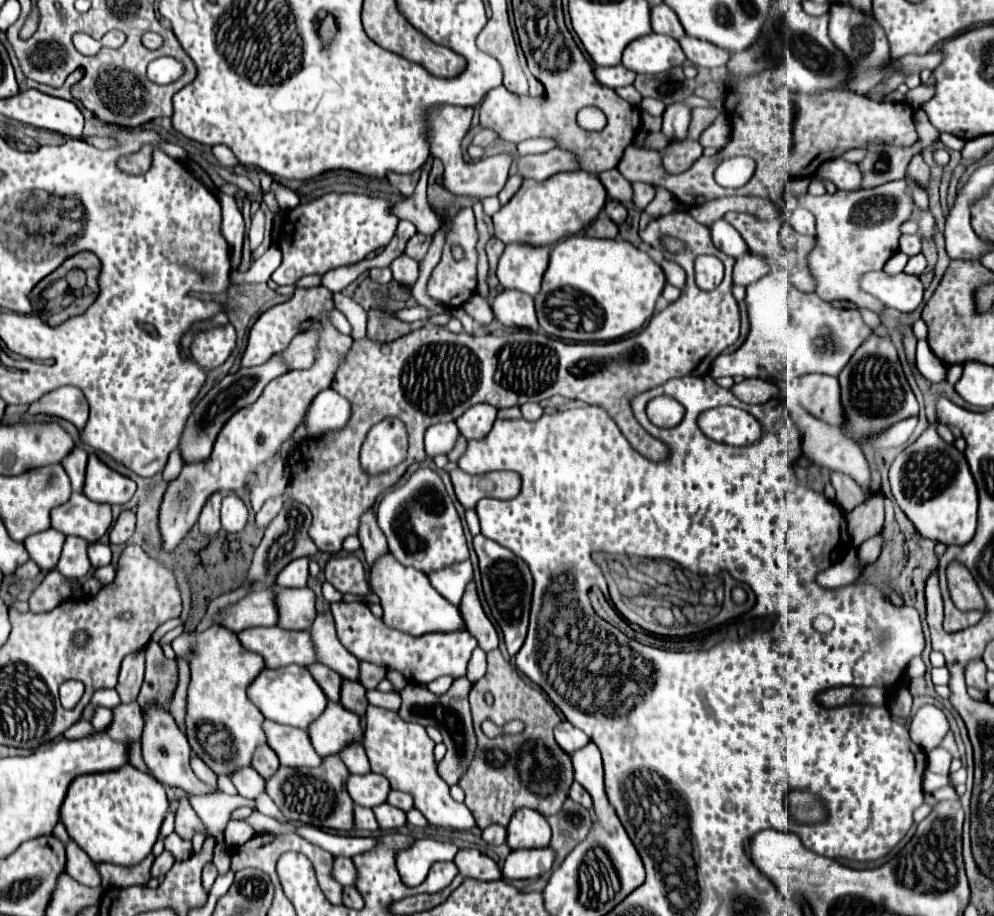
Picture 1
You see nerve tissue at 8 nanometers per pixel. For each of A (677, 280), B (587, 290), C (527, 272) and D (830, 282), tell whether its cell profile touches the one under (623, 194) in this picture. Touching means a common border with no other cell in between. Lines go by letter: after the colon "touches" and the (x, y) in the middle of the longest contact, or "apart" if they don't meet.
A: apart
B: apart
C: apart
D: apart

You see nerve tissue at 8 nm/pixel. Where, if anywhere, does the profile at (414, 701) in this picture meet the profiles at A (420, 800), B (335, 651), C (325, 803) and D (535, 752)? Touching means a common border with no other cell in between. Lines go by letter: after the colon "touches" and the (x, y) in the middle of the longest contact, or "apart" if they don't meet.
A: touches (409, 721)
B: apart
C: apart
D: touches (475, 740)

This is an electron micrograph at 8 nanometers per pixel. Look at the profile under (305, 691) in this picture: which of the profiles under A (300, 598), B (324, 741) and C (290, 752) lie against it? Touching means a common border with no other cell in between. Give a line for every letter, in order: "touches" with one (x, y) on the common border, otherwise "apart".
A: apart
B: touches (319, 715)
C: touches (285, 724)

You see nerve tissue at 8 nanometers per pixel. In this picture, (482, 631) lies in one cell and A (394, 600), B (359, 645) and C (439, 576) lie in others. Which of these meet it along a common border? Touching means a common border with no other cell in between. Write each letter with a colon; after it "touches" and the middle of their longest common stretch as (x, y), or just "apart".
A: touches (461, 616)
B: touches (472, 635)
C: touches (463, 592)

